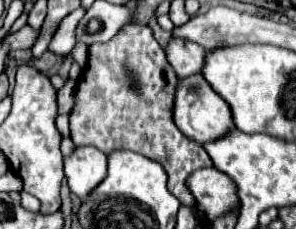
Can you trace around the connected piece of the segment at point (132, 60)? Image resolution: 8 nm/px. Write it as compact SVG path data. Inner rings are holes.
M141 24L125 26L111 42L89 46L87 66L77 78L69 128L75 146L95 146L105 154L111 154L111 150L131 150L159 162L169 176L169 192L181 204L195 206L185 180L193 170L213 166L213 162L201 144L175 128L171 106L177 80L151 28Z

